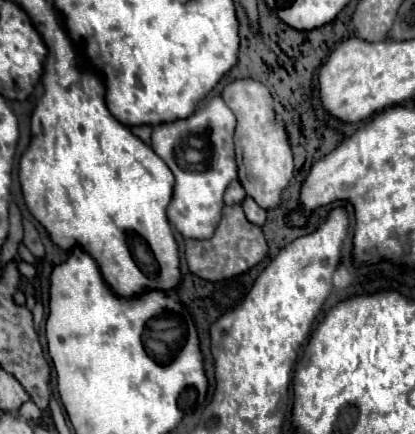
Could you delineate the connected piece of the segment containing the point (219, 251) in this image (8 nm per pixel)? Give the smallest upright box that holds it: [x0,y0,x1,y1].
[185,205,267,281]

